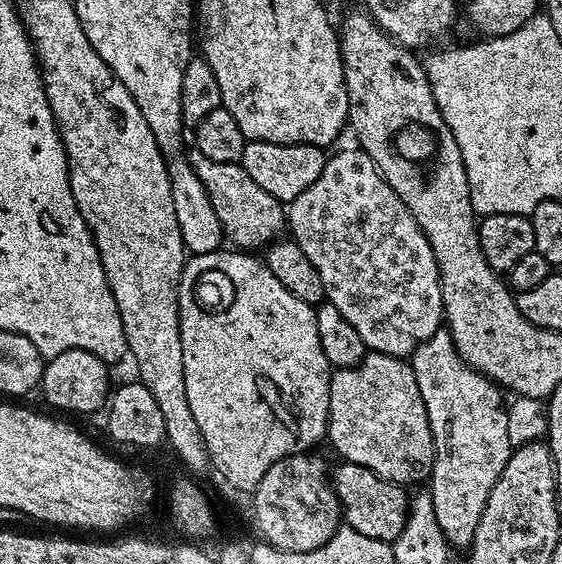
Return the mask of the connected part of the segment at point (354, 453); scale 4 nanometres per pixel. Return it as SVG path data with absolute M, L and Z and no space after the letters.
M368 352L354 367L333 371L326 440L327 443L332 443L332 448L340 455L341 461L366 466L366 470L378 474L391 484L409 486L408 484L416 484L419 480L427 481L434 466L434 438L430 434L422 390L418 390L418 378L414 378L411 363L399 356Z

